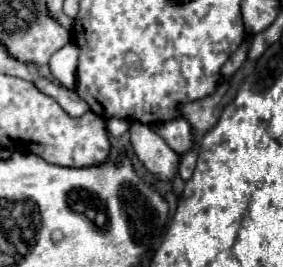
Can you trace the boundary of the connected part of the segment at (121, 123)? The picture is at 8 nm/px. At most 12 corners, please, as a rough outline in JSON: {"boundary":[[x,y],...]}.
{"boundary":[[108,120],[108,134],[120,138],[128,130],[126,120]]}

